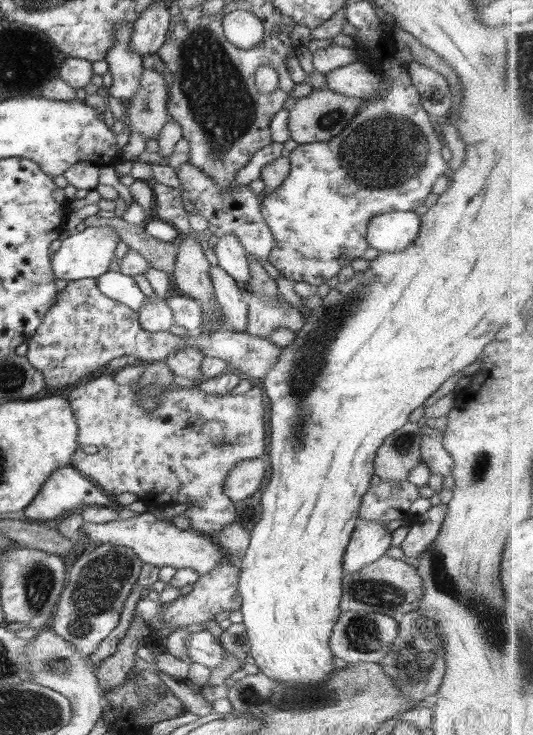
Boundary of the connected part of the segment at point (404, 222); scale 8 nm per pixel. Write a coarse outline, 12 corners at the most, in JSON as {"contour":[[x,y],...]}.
{"contour":[[388,211],[368,221],[365,239],[380,252],[416,241],[414,211]]}

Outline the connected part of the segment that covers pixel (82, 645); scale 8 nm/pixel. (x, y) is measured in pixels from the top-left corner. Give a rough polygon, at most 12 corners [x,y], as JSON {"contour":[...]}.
{"contour":[[96,545],[70,568],[49,627],[92,655],[144,562]]}

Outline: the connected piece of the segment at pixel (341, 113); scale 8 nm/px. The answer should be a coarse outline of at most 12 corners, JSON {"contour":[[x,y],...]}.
{"contour":[[326,88],[287,110],[290,138],[324,144],[342,132],[363,98]]}

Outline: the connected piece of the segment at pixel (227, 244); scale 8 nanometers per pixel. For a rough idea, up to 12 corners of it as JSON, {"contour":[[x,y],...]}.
{"contour":[[232,234],[213,240],[218,267],[245,287],[251,271]]}

